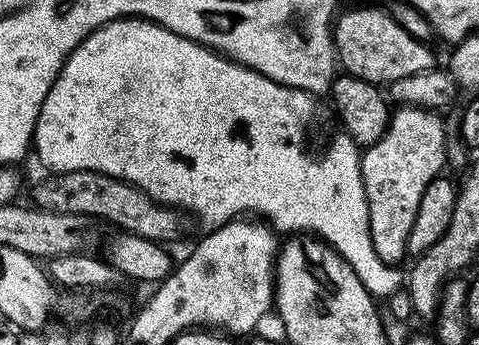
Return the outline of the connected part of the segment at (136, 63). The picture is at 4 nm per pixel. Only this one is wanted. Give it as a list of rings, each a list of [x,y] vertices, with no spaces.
[[[118,18],[114,22],[105,24],[101,30],[94,31],[71,54],[62,72],[56,77],[56,83],[50,88],[36,121],[34,154],[36,150],[41,164],[49,166],[47,168],[49,171],[58,174],[75,170],[93,170],[99,174],[125,178],[127,182],[134,183],[138,189],[144,190],[155,202],[160,202],[163,206],[171,206],[181,212],[189,210],[190,213],[197,214],[205,231],[225,226],[226,223],[247,215],[244,214],[247,210],[253,210],[256,213],[253,215],[257,219],[271,224],[277,231],[303,232],[305,235],[315,236],[327,243],[346,260],[372,297],[387,298],[403,287],[404,274],[402,270],[400,272],[392,268],[378,258],[379,249],[370,240],[369,205],[366,204],[366,192],[362,184],[362,168],[360,167],[361,147],[356,145],[356,141],[350,135],[340,132],[337,133],[337,138],[325,148],[324,154],[311,154],[308,151],[308,129],[316,118],[316,102],[317,99],[304,90],[295,90],[292,86],[279,86],[277,82],[262,76],[257,70],[242,66],[231,58],[216,53],[208,46],[178,36],[167,30],[165,26],[149,22],[147,18]]]

